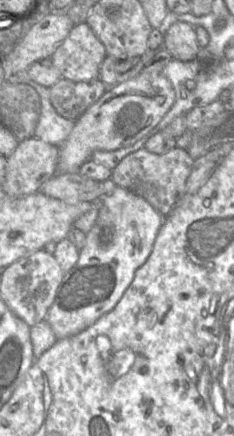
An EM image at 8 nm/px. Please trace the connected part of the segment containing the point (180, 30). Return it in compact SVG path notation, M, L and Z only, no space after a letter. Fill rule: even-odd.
M181 21L169 23L164 34L163 46L169 51L173 59L180 61L193 60L200 50L195 27Z

